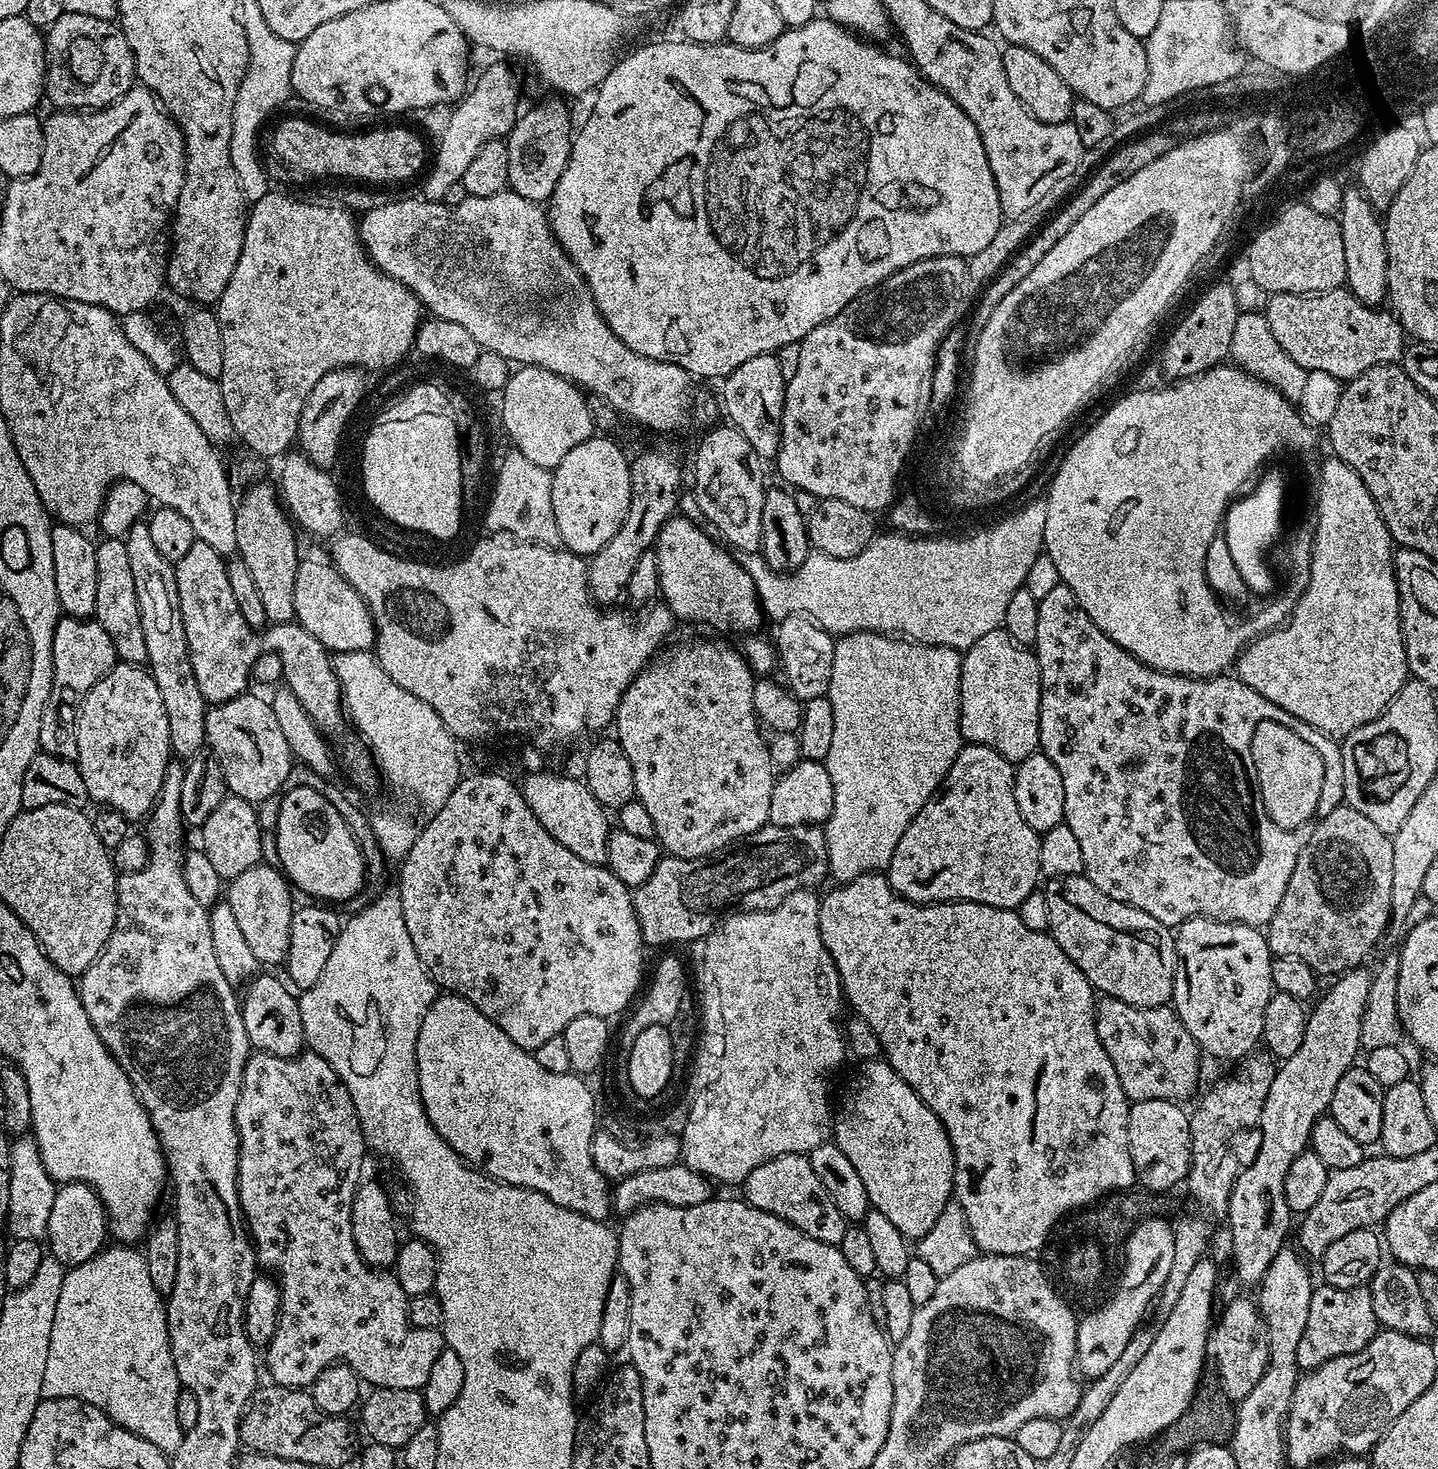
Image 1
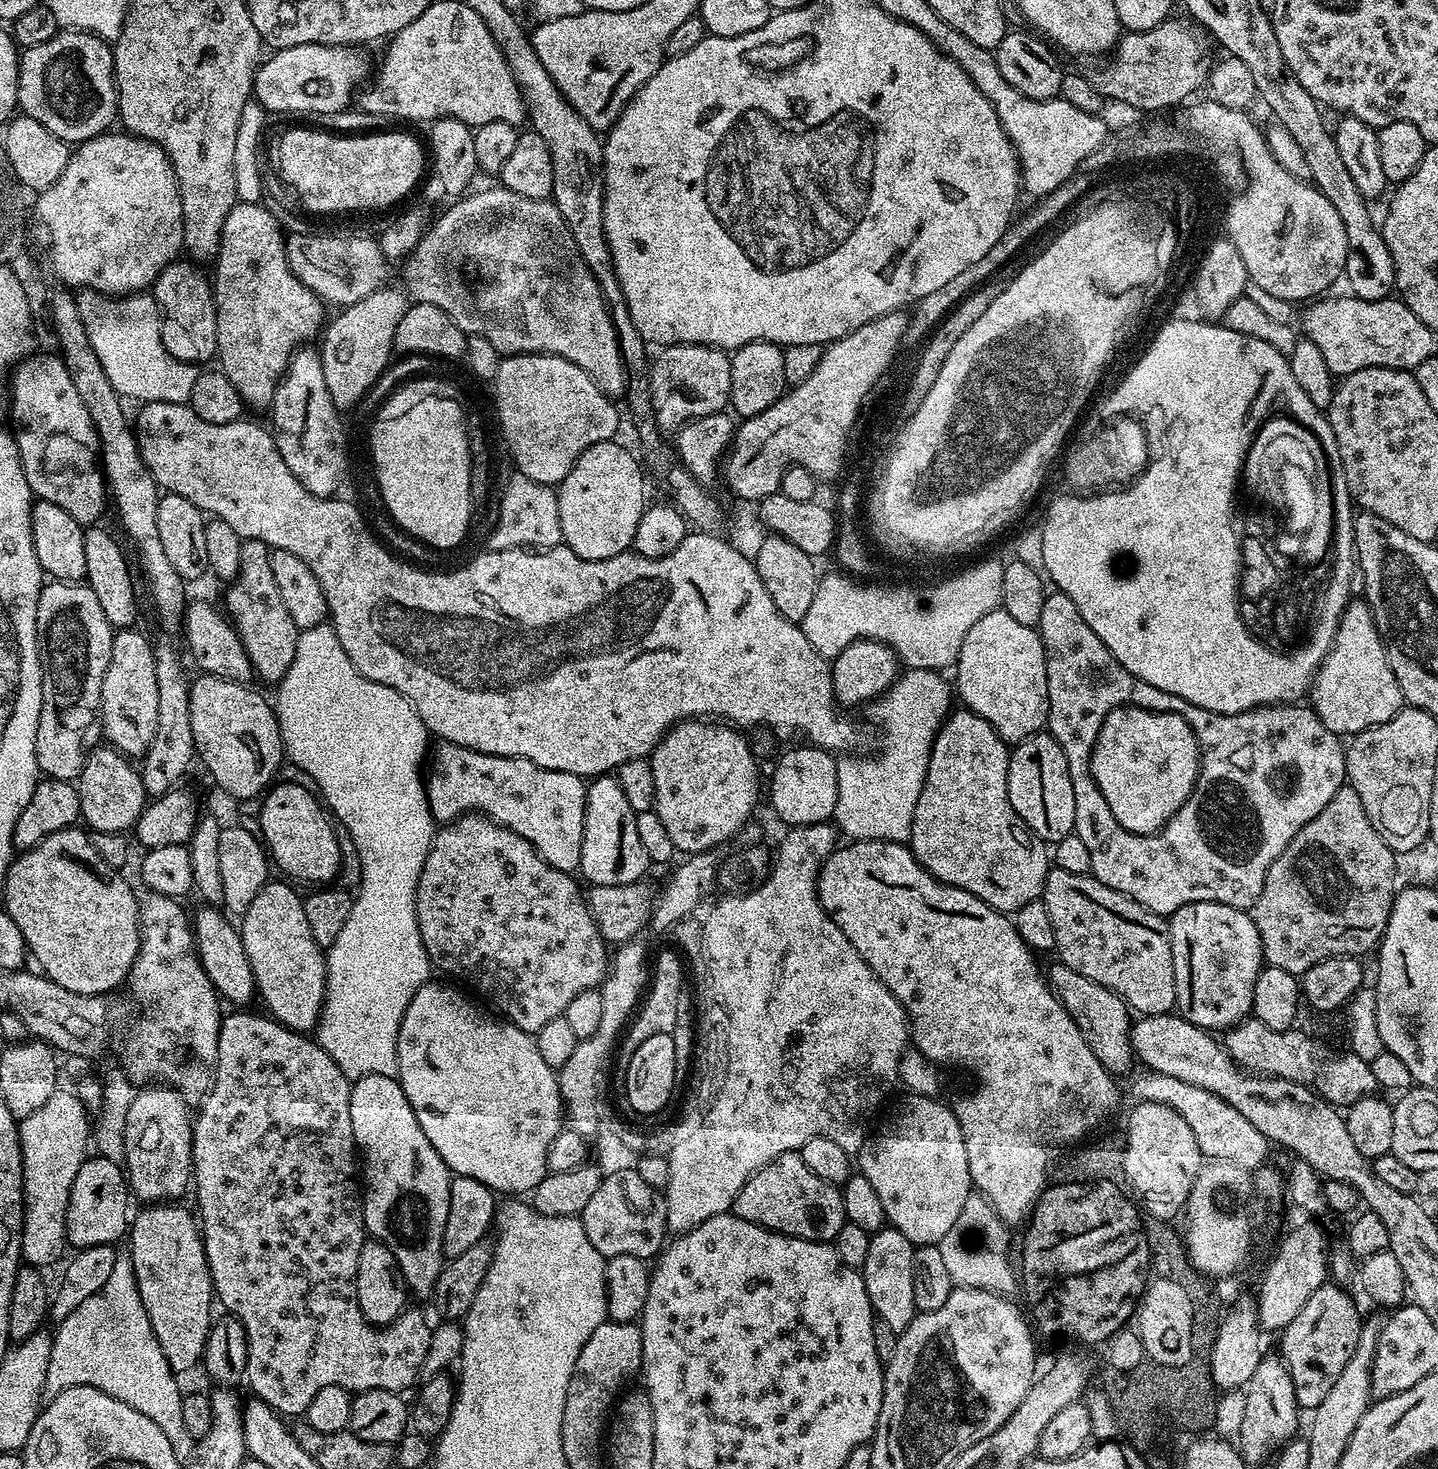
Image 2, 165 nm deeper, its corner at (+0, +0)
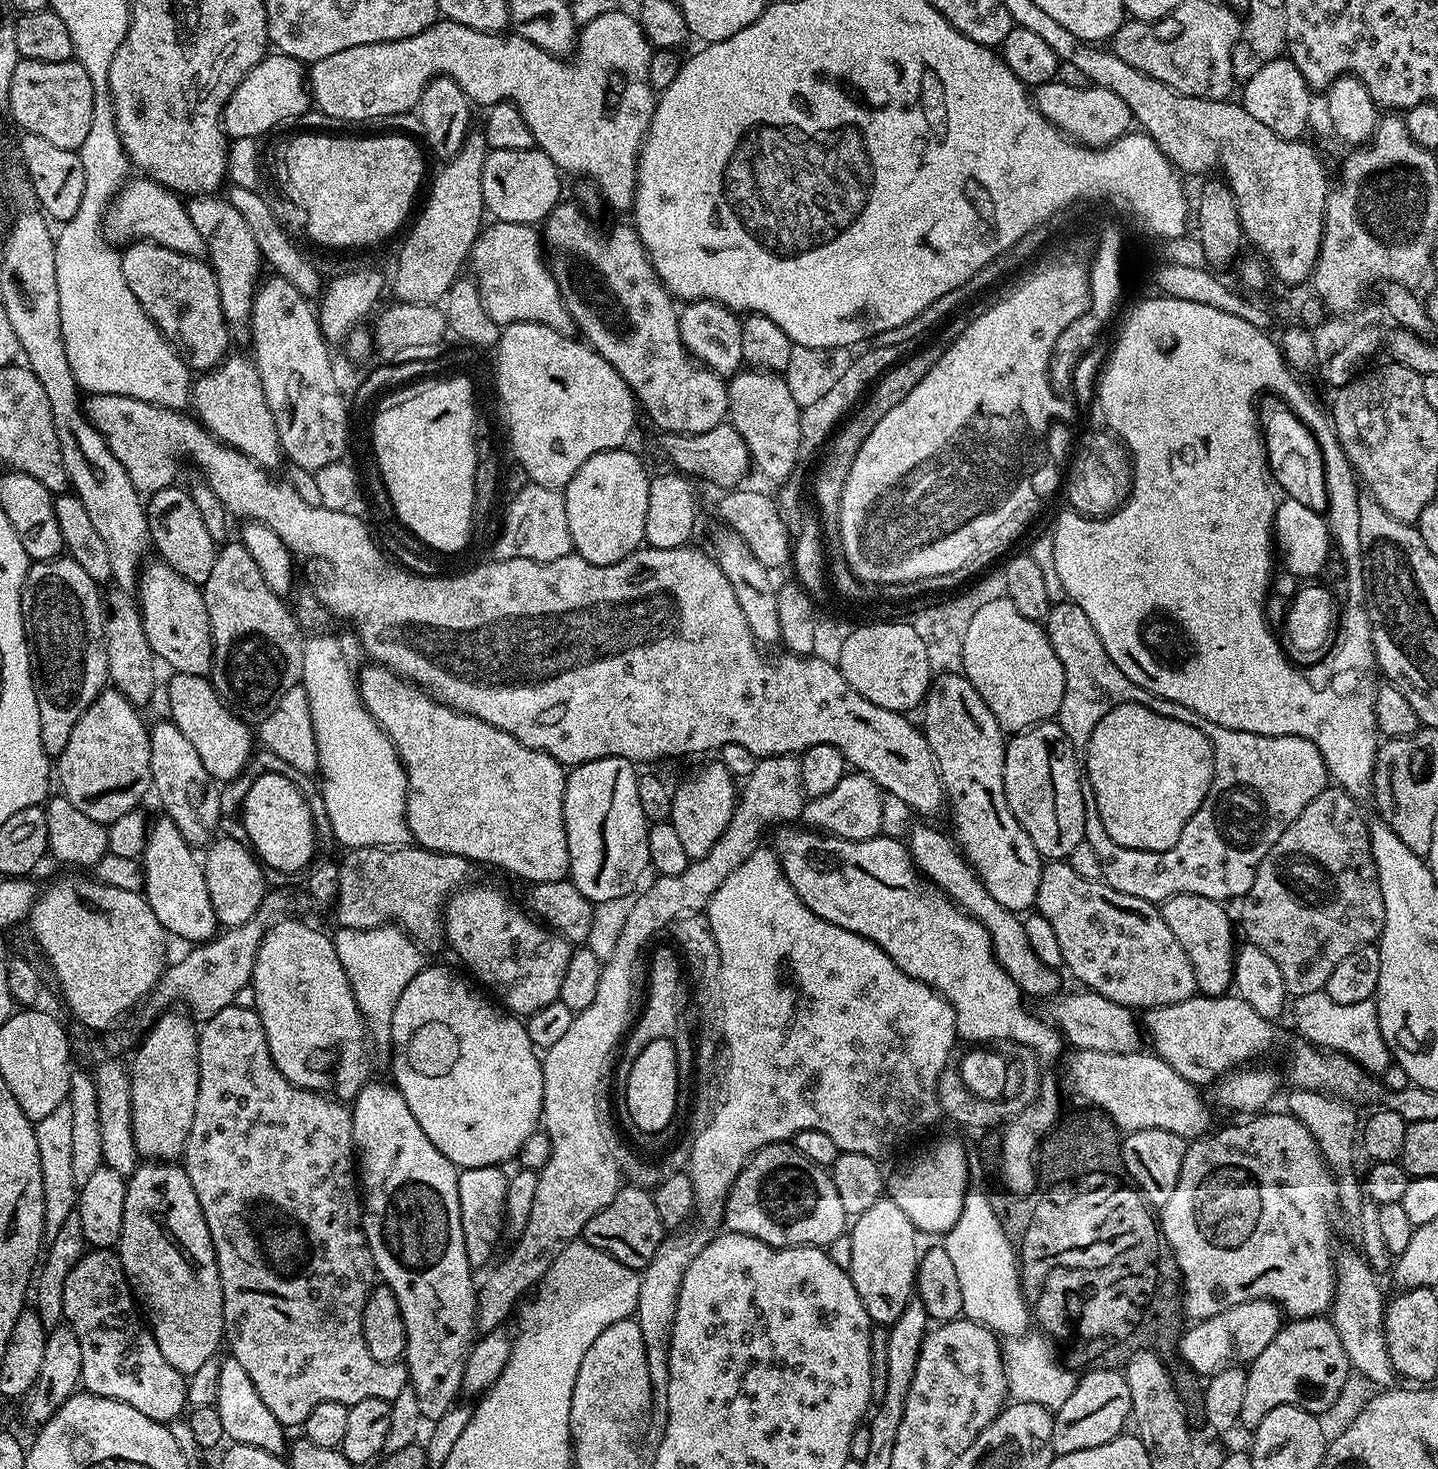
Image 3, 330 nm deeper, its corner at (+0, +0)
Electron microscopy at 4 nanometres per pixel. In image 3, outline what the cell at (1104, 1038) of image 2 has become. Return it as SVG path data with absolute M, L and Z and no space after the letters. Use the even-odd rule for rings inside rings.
M920 822L920 825L917 828L915 825L906 836L906 847L912 855L912 861L916 863L917 872L927 883L939 888L949 900L955 900L968 915L973 916L985 928L992 939L992 953L996 955L997 962L1019 986L1025 997L1055 997L1061 991L1059 976L1061 973L1039 961L1038 954L1030 950L1026 942L1023 919L1017 913L1006 910L1006 906L994 902L994 898L990 898L986 886L978 879L971 864L954 847L953 841L928 824L931 823Z

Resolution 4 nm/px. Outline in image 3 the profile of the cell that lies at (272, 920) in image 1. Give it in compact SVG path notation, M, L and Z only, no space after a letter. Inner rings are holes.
M288 919L275 921L265 931L256 951L250 985L250 993L256 999L254 1007L266 1034L270 1058L294 1086L327 1094L341 1102L351 1102L370 1080L370 1044L366 1039L364 1015L358 1010L352 987L346 978L346 970L342 970L333 937L300 920Z

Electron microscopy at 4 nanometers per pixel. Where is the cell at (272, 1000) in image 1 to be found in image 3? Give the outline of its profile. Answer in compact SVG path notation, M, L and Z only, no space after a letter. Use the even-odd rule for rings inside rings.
M167 818L151 825L148 841L145 842L142 855L144 886L142 895L147 900L150 910L158 918L165 933L181 936L190 942L210 941L217 935L218 925L210 894L206 890L204 865L195 856L193 845L178 834L178 826Z

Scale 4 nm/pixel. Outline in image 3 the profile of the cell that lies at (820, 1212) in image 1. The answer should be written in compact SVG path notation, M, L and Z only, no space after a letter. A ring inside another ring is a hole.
M788 1142L767 1144L748 1157L747 1166L738 1174L724 1203L722 1224L727 1231L758 1238L758 1242L766 1242L775 1248L824 1248L846 1232L842 1201L838 1199L838 1190L834 1190L831 1175L814 1162L802 1158L802 1154Z

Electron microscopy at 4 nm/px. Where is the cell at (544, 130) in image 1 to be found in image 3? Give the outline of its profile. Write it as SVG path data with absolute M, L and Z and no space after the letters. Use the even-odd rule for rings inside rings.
M533 146L526 150L489 151L482 174L482 198L489 217L502 222L539 225L561 203L560 179L562 173L545 152Z

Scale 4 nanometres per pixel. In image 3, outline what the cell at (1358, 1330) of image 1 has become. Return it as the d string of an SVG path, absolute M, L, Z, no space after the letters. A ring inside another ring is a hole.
M1302 1316L1292 1318L1281 1327L1280 1332L1254 1358L1246 1368L1246 1391L1242 1397L1242 1410L1240 1411L1240 1424L1254 1430L1274 1410L1274 1406L1289 1404L1298 1406L1307 1412L1324 1414L1327 1408L1336 1404L1336 1399L1344 1392L1344 1383L1348 1380L1350 1365L1346 1358L1346 1350L1342 1350L1342 1338L1338 1338L1338 1330L1332 1325L1331 1319L1324 1316Z

